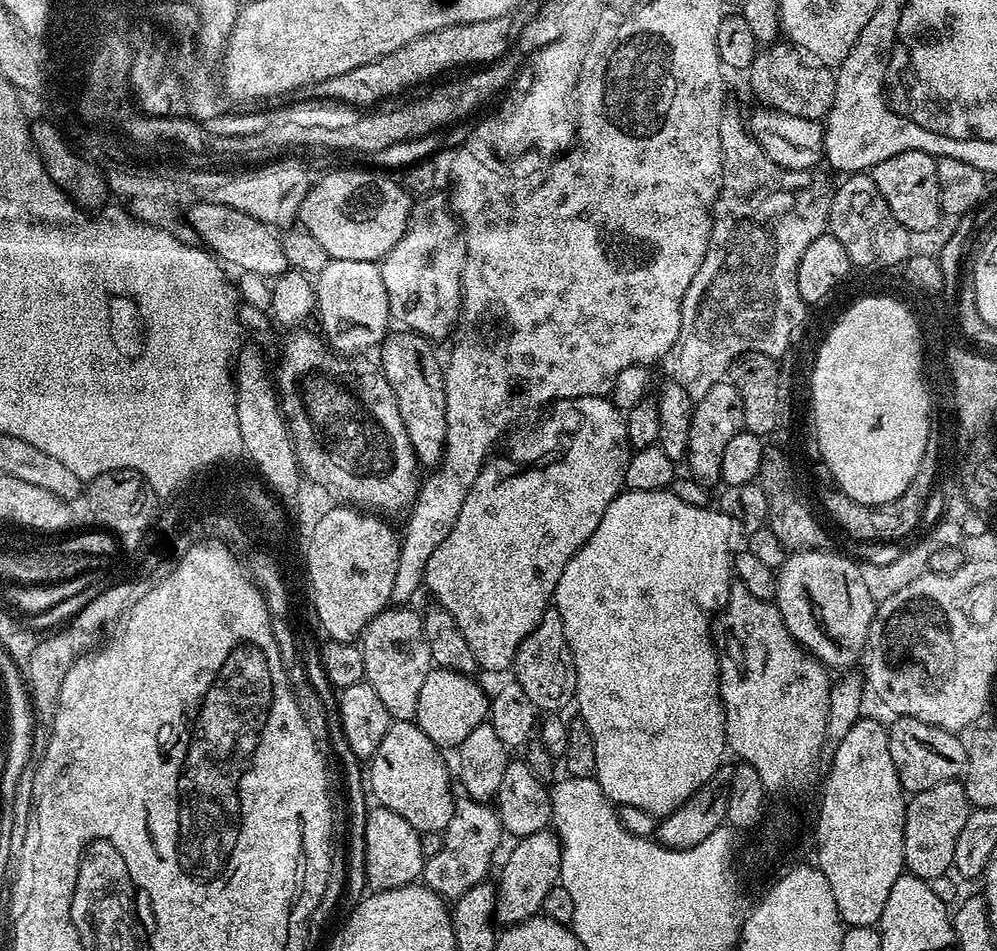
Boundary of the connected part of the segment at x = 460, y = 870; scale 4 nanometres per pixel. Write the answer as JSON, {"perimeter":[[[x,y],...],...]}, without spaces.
{"perimeter":[[[461,795],[456,800],[454,814],[444,828],[440,849],[429,855],[424,862],[423,883],[433,888],[445,901],[454,902],[472,886],[478,886],[489,879],[488,871],[492,868],[492,855],[500,848],[500,839],[506,833],[500,825],[500,815],[491,803],[472,800]]]}

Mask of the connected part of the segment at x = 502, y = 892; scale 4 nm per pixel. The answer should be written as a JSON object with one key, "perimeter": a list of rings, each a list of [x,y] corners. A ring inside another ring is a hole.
{"perimeter":[[[555,831],[521,836],[508,852],[504,869],[500,872],[500,884],[496,888],[496,918],[501,925],[511,926],[529,920],[543,909],[546,894],[558,883],[562,866],[560,838]]]}

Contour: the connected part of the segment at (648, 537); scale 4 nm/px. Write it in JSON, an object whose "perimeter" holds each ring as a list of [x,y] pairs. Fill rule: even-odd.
{"perimeter":[[[621,490],[610,502],[610,506],[606,506],[606,514],[602,514],[598,530],[594,530],[594,534],[578,549],[574,558],[566,562],[566,570],[562,570],[562,578],[558,578],[554,606],[562,618],[566,642],[572,651],[572,661],[576,667],[574,704],[575,707],[580,707],[579,719],[588,727],[589,734],[594,738],[594,778],[600,783],[609,800],[617,806],[638,806],[638,810],[646,810],[646,814],[657,818],[669,816],[671,812],[678,810],[678,806],[687,802],[711,776],[715,776],[717,770],[725,763],[724,707],[720,701],[720,657],[716,654],[712,627],[714,617],[721,611],[722,606],[728,603],[728,594],[734,583],[732,532],[734,533],[732,519],[715,507],[690,506],[690,502],[682,502],[682,498],[678,498],[670,490]]]}

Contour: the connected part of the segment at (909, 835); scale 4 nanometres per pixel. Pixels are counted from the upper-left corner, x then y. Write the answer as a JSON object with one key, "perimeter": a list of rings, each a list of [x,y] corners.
{"perimeter":[[[959,779],[938,782],[938,786],[930,786],[930,790],[911,793],[910,799],[904,805],[904,866],[911,875],[931,882],[939,876],[949,875],[954,858],[954,842],[958,842],[958,834],[966,824],[970,811],[968,795]]]}

